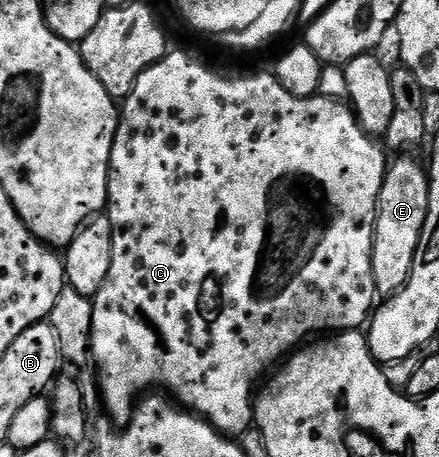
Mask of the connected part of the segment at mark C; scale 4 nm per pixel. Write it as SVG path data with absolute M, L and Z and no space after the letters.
M175 50L169 51L141 74L138 82L134 82L134 90L130 90L123 100L119 114L120 125L112 147L112 167L108 170L106 205L106 214L114 226L114 254L110 258L110 274L106 274L102 290L91 297L94 310L92 359L103 407L106 412L108 408L117 425L123 426L131 420L141 394L149 390L167 390L177 405L204 417L224 435L239 437L253 427L254 393L258 388L256 379L271 364L279 365L317 334L351 332L363 329L369 323L378 300L372 247L378 194L386 171L385 149L380 149L376 145L379 143L364 131L355 111L347 103L319 94L290 94L276 81L271 71L260 72L257 76L219 76L190 53Z

